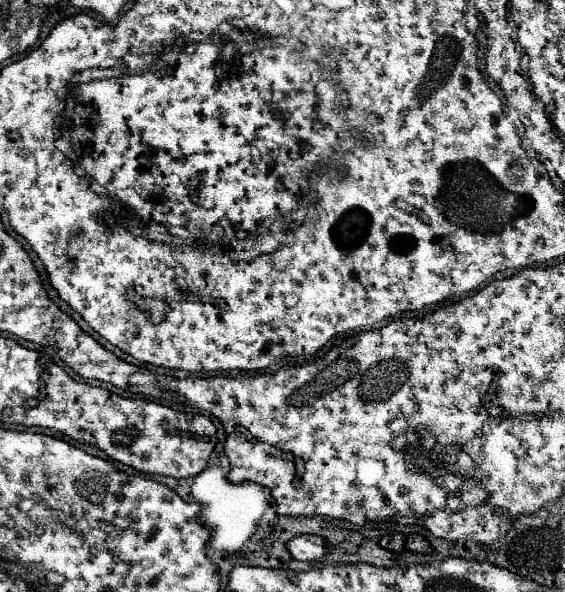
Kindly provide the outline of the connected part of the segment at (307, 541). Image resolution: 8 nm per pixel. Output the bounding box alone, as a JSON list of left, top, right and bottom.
[288,534,328,562]

